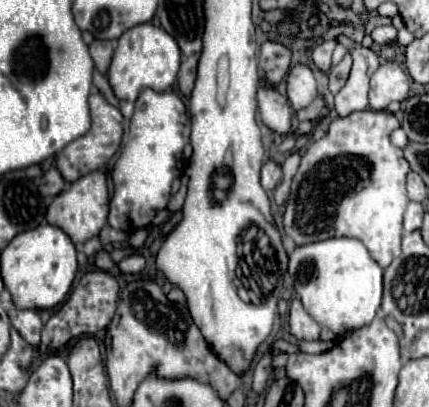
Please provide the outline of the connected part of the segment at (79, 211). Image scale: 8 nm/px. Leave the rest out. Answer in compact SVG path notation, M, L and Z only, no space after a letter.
M93 171L67 187L67 191L59 193L55 201L47 209L47 223L63 229L73 243L85 243L99 235L101 227L107 223L109 215L109 193L105 171Z

